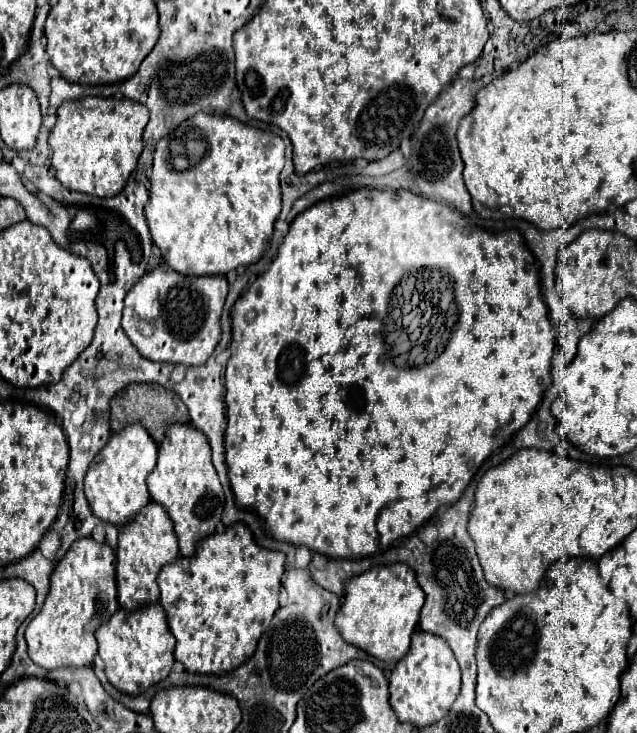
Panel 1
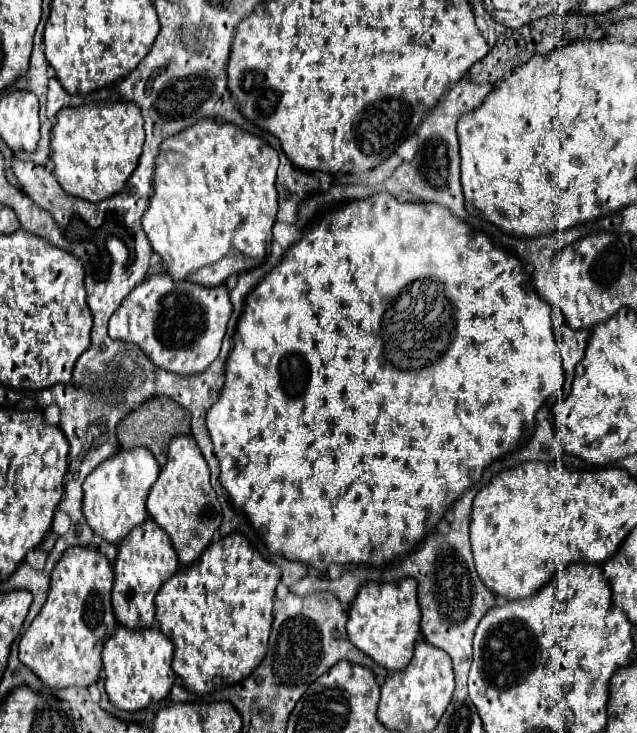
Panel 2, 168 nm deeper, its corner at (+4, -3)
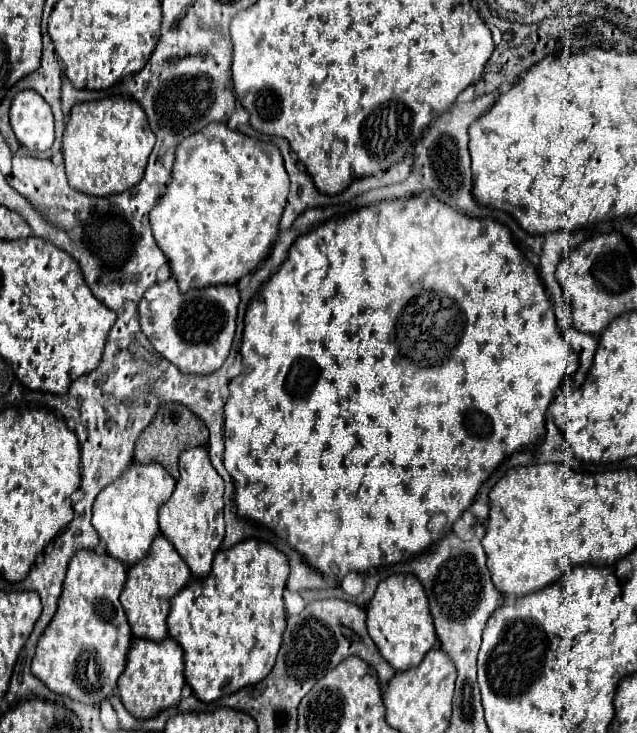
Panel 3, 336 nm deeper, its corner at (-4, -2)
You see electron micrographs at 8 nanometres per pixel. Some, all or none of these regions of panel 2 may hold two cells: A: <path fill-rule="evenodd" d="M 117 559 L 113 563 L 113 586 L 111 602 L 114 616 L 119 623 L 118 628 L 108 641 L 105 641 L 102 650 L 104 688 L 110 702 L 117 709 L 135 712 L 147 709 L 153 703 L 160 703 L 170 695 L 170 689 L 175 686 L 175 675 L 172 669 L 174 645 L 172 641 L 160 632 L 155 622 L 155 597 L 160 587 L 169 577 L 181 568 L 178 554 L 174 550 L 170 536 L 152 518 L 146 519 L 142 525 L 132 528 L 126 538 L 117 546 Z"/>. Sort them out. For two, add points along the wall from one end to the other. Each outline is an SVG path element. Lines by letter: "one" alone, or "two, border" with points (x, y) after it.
A: two, border (155, 625), (141, 629), (119, 626)

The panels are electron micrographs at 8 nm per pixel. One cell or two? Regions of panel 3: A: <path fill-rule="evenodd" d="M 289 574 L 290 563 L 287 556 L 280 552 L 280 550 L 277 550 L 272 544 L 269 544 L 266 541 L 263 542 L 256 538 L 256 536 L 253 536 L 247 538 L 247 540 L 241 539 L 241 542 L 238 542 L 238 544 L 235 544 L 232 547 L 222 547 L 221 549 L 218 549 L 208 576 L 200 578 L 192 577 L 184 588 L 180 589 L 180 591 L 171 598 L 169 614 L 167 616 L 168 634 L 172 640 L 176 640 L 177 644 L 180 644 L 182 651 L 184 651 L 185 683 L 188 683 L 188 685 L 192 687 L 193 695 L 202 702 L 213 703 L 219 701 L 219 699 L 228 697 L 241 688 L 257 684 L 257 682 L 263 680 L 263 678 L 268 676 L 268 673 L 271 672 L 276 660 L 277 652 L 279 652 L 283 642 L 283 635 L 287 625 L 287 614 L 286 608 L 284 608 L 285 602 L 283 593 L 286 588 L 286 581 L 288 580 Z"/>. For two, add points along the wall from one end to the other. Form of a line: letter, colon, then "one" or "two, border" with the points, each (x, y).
A: one

